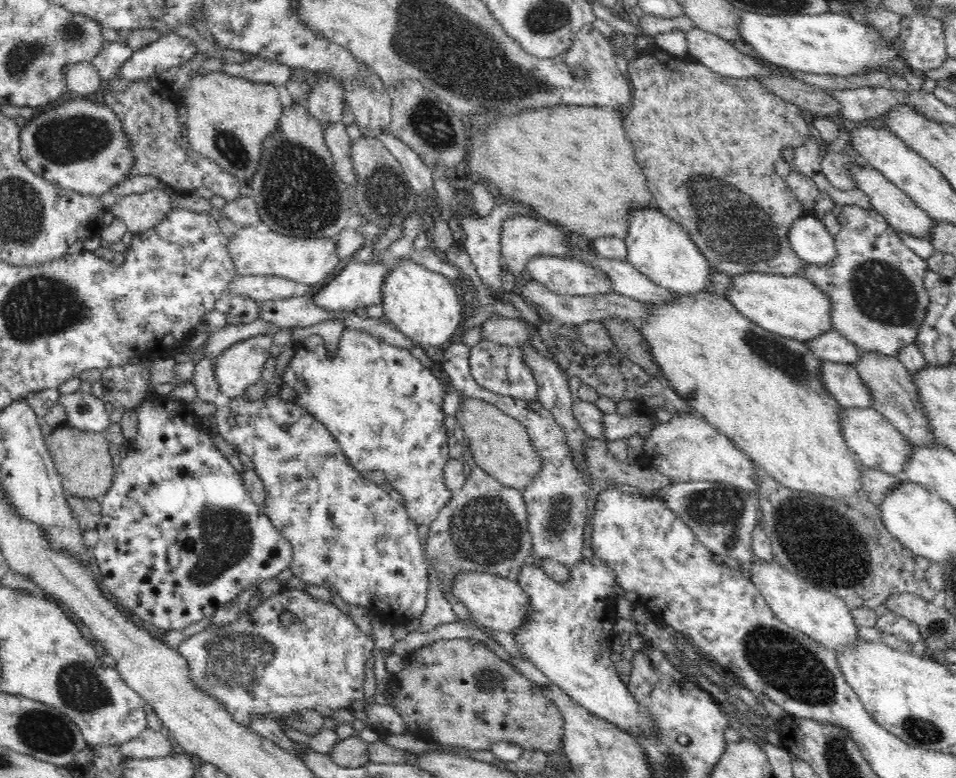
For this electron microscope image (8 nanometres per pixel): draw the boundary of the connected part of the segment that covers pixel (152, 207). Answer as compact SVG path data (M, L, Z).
M166 186L144 192L144 194L130 194L117 197L116 203L109 207L113 216L126 224L127 230L138 233L158 224L171 208L174 193Z

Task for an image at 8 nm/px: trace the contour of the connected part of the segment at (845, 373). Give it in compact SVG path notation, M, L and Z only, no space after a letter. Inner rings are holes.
M822 360L821 379L824 389L842 407L866 408L871 406L870 388L862 382L858 371L851 364Z

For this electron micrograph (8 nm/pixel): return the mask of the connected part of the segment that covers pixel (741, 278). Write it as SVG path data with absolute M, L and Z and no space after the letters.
M749 272L732 276L727 299L737 311L764 330L802 343L832 330L832 303L829 296L808 279L798 275Z

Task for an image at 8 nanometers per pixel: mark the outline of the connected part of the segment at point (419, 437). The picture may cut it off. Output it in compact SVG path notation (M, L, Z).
M354 328L342 330L336 351L328 350L325 341L317 334L295 343L294 347L294 357L282 376L283 385L294 388L298 395L294 402L332 433L356 470L384 472L392 489L402 494L410 518L417 525L430 526L454 495L446 488L443 477L450 448L442 403L451 393L449 384L444 385L408 349L395 347Z

